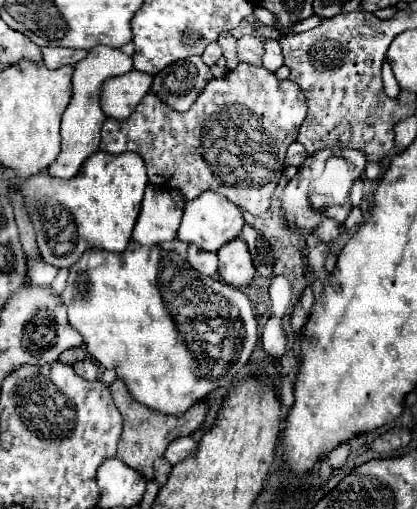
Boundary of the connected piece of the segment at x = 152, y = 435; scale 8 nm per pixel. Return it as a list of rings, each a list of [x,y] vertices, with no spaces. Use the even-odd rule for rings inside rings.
[[[115,378],[113,384],[109,386],[109,390],[111,390],[111,396],[113,396],[113,400],[115,400],[115,404],[117,404],[121,416],[123,416],[123,432],[121,432],[119,446],[117,446],[117,458],[123,460],[127,466],[135,468],[137,472],[141,472],[147,480],[153,478],[153,462],[155,462],[155,458],[163,456],[167,444],[175,438],[191,436],[205,422],[205,416],[207,416],[207,410],[209,410],[209,402],[205,398],[205,400],[199,400],[197,404],[193,404],[181,416],[165,416],[157,410],[151,410],[151,408],[139,404],[131,396],[131,392],[127,390],[123,378]]]

